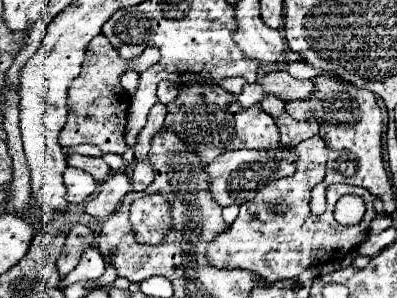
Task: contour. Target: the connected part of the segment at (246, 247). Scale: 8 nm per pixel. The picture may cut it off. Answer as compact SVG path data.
M320 136L308 138L294 148L286 148L286 154L296 154L296 170L292 176L268 182L254 200L244 202L240 206L238 218L226 232L214 236L208 242L206 258L214 268L244 268L256 272L260 278L274 282L298 276L306 266L322 264L330 260L342 260L348 252L358 248L368 236L368 224L376 216L372 206L372 194L362 192L362 188L354 194L362 196L366 202L366 214L356 226L342 226L334 220L332 210L328 208L322 216L312 216L308 202L310 190L324 182L326 162L328 162L328 146Z

